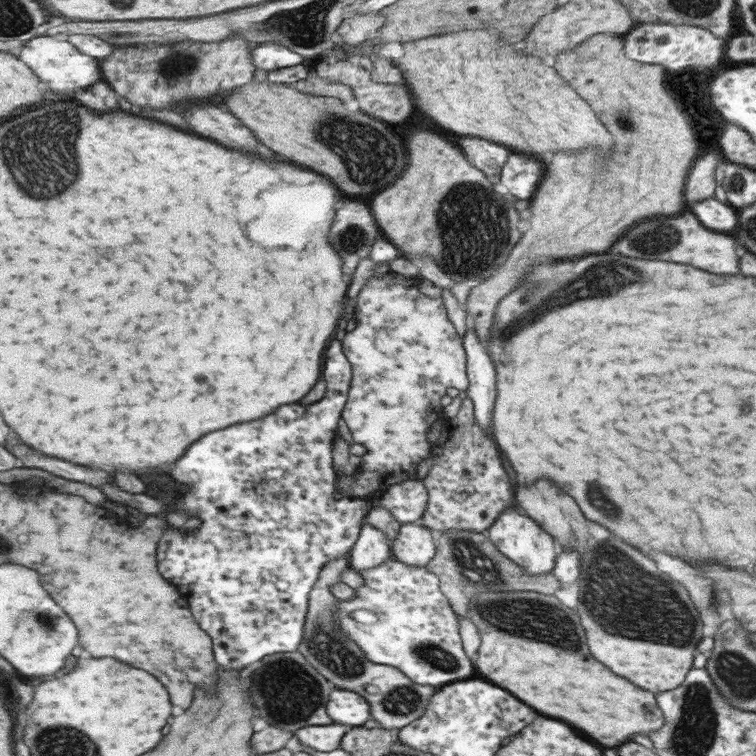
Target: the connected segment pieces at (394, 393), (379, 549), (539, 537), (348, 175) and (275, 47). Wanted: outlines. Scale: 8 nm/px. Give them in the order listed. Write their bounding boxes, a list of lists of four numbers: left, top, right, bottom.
[[339,270,469,500],[349,524,392,573],[487,507,557,576],[224,79,407,194],[253,42,303,73]]

